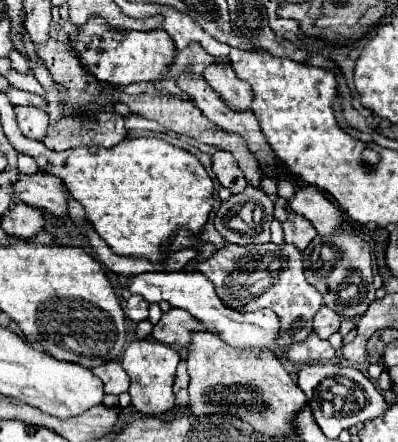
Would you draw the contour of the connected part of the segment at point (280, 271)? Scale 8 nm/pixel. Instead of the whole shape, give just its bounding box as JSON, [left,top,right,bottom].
[194,243,322,345]

